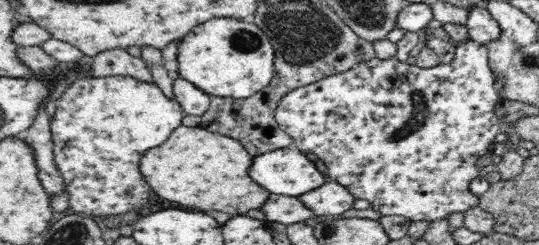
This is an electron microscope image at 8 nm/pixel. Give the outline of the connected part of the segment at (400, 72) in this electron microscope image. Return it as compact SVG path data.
M474 40L456 48L453 59L449 63L439 63L431 67L421 67L399 60L395 55L380 59L375 56L368 60L356 63L351 69L335 75L319 79L318 82L298 87L287 93L274 112L277 125L292 140L292 148L303 154L315 155L327 167L329 181L338 183L350 191L354 199L365 199L373 211L381 215L401 215L411 222L426 221L431 223L439 219L449 219L453 213L465 213L479 205L479 196L471 192L469 184L473 179L481 179L481 170L477 169L477 159L487 155L500 133L500 119L495 112L495 105L500 101L494 77L488 66L488 57L485 46Z

